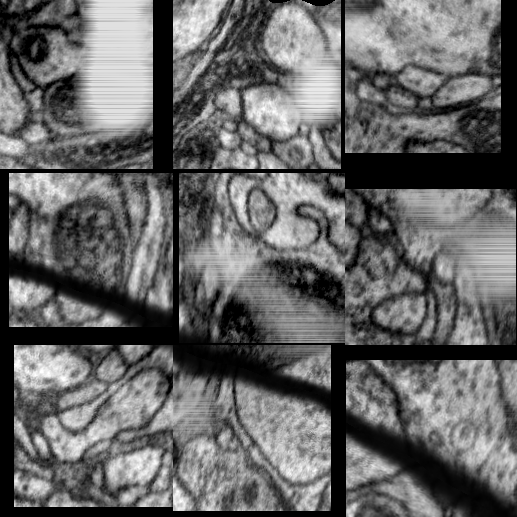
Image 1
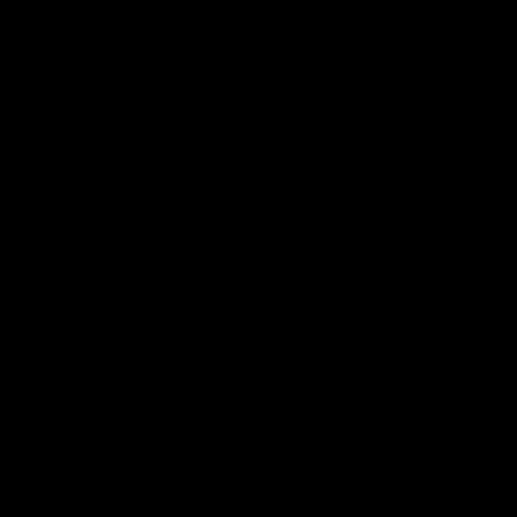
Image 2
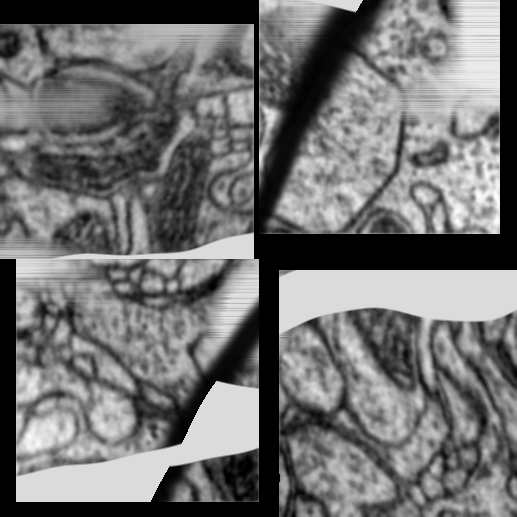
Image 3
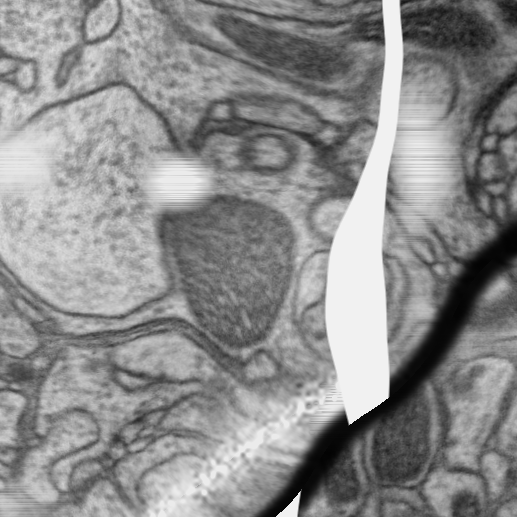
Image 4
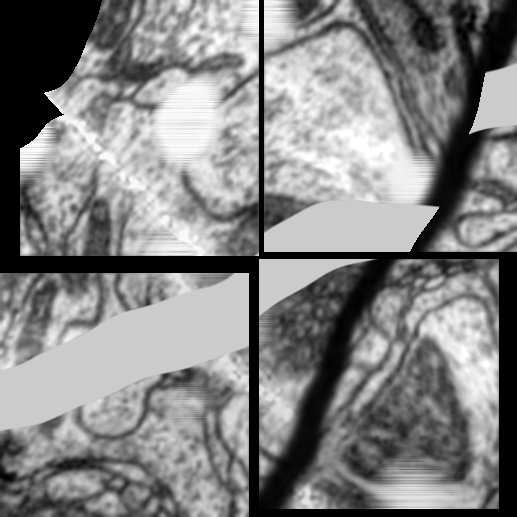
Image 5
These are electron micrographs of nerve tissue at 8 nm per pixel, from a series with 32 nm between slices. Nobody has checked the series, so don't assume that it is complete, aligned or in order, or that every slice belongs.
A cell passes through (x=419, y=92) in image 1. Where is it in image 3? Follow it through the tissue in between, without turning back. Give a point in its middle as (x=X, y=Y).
(x=167, y=263)

